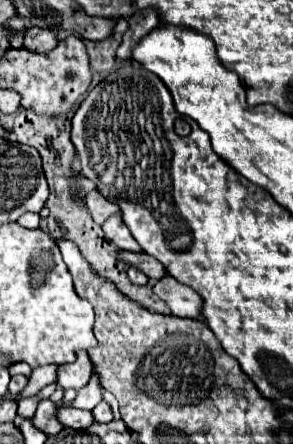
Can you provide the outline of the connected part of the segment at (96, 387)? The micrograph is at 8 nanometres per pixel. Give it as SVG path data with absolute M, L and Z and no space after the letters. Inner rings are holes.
M92 374L90 382L88 382L82 390L78 390L72 406L74 406L74 408L82 408L82 410L92 410L100 400L102 400L100 376L98 376L98 374Z

